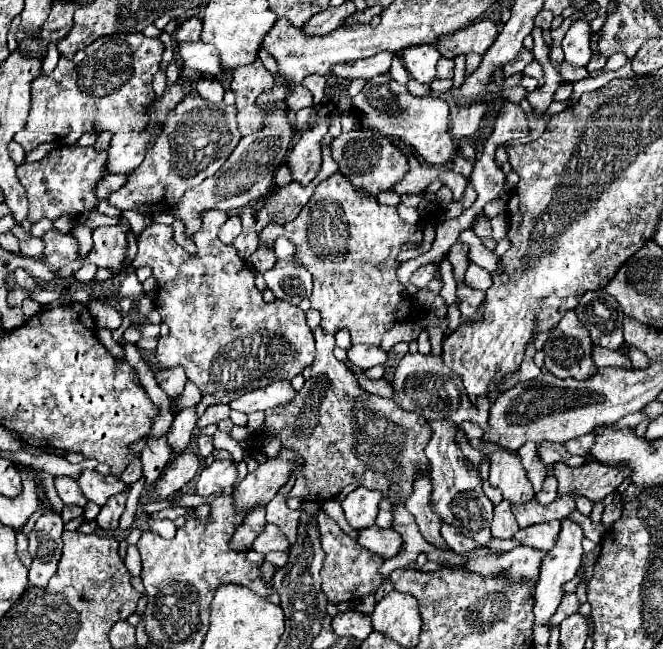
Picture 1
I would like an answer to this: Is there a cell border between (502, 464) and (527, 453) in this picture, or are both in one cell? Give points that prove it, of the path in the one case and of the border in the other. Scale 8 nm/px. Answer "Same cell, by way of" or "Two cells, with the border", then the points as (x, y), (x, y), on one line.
Two cells, with the border (519, 456), (522, 466), (525, 468), (526, 471), (526, 478), (529, 479), (533, 491), (536, 494)

